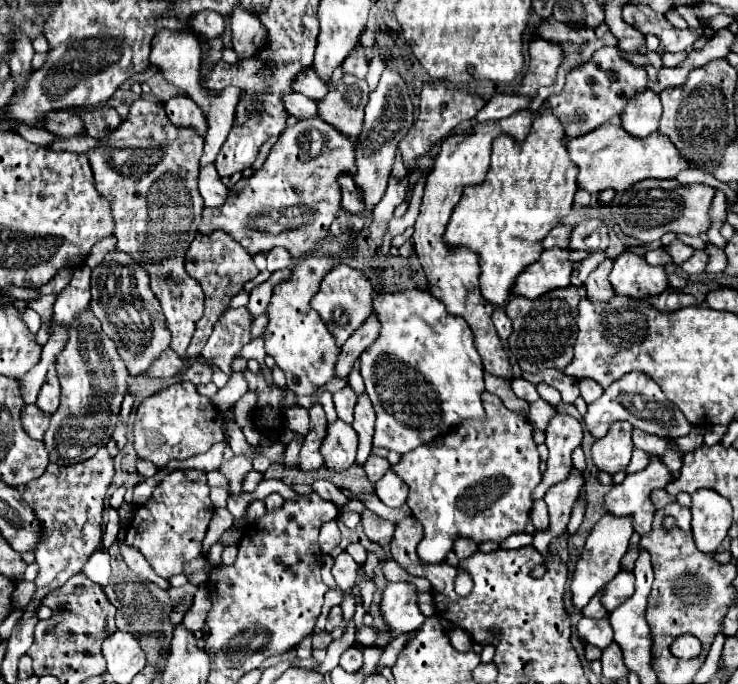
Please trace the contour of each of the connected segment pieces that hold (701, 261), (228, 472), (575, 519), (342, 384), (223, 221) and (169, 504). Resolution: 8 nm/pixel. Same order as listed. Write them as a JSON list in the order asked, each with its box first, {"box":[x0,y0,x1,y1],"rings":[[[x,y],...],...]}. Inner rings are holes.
[{"box":[681,251,707,275],"rings":[[[695,251],[695,255],[691,259],[687,259],[685,263],[681,263],[681,269],[689,275],[693,273],[703,273],[707,265],[707,253],[705,251]]]},{"box":[221,455,253,495],"rings":[[[235,455],[233,459],[229,459],[229,461],[223,463],[221,471],[223,471],[225,477],[229,479],[229,483],[233,483],[233,485],[229,487],[229,493],[231,493],[231,495],[243,492],[243,477],[245,477],[251,469],[253,469],[253,467],[251,467],[251,459],[247,459],[247,457],[243,457],[243,455]]]},{"box":[569,497,587,535],"rings":[[[581,497],[577,499],[577,503],[573,505],[573,511],[571,511],[571,521],[569,521],[569,533],[573,535],[575,531],[577,531],[577,527],[581,525],[581,521],[583,521],[583,515],[585,515],[585,505],[587,505],[587,501],[583,501]]]},{"box":[315,377,348,397],"rings":[[[333,377],[328,383],[322,386],[317,393],[315,393],[315,397],[319,397],[323,391],[330,391],[331,393],[336,393],[341,389],[344,389],[348,385],[347,379],[339,379],[338,377]]]},{"box":[199,119,355,257],"rings":[[[321,119],[297,121],[293,127],[287,127],[273,145],[263,167],[233,185],[229,201],[225,201],[219,211],[203,209],[199,233],[209,235],[221,229],[239,241],[253,257],[273,247],[283,247],[293,257],[315,249],[317,241],[327,235],[335,213],[341,209],[337,175],[353,171],[353,147],[355,141]]]},{"box":[125,469,213,579],"rings":[[[175,469],[161,479],[149,501],[135,511],[135,519],[127,529],[125,541],[145,555],[159,577],[169,579],[171,575],[183,571],[185,561],[201,555],[201,543],[211,517],[213,505],[205,473],[195,469]]]}]

